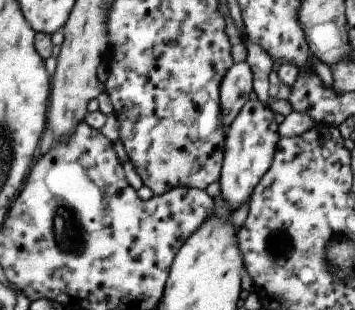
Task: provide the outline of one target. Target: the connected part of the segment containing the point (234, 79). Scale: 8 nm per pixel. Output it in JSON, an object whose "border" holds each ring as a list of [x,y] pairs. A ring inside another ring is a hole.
{"border":[[[248,62],[234,63],[220,84],[221,120],[227,129],[237,118],[253,90],[254,74]]]}

